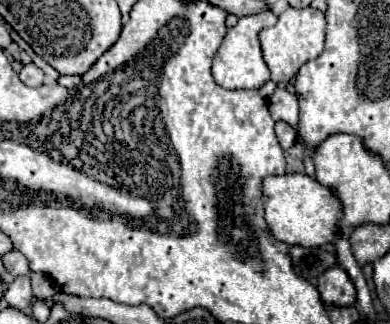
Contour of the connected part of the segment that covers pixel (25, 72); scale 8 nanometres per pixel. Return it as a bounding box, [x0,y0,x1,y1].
[20,64,44,88]

